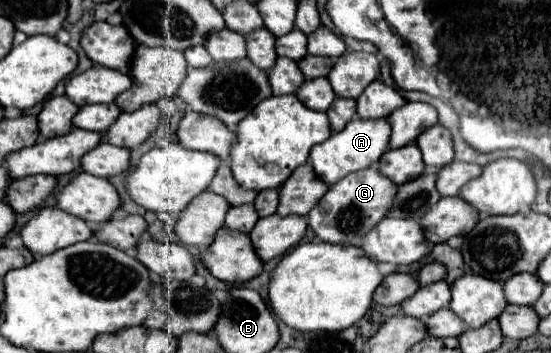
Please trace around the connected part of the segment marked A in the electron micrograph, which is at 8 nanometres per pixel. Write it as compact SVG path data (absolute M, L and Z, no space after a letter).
M354 118L346 124L344 130L332 132L332 136L326 142L316 144L310 150L310 164L314 172L322 178L322 182L332 186L338 180L342 180L346 174L364 170L370 164L378 162L378 158L388 150L388 140L390 140L390 124L384 118L378 118L378 120Z

